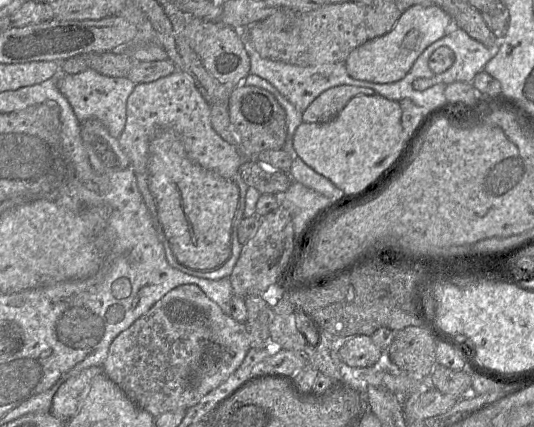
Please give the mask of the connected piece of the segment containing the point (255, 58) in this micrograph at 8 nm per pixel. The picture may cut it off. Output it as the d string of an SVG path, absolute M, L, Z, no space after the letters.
M247 42L246 50L250 57L250 73L259 76L274 85L280 93L282 93L296 107L296 109L302 113L315 98L329 88L340 85L369 88L369 82L354 79L349 75L344 62L326 63L315 66L299 66L263 58L254 48L247 45Z

